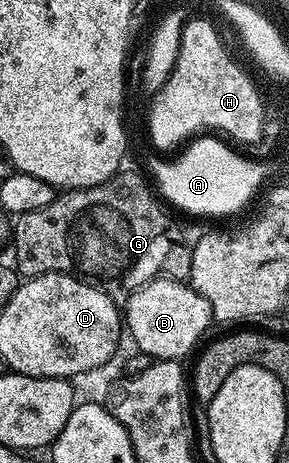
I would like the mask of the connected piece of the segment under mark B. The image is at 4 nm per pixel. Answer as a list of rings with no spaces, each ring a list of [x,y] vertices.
[[[157,278],[143,284],[127,297],[128,305],[123,305],[122,308],[127,335],[129,332],[136,343],[135,347],[152,356],[153,361],[184,358],[192,347],[195,349],[205,339],[204,331],[214,324],[210,302],[206,302],[202,294],[194,291],[191,283],[183,279],[164,279]]]

